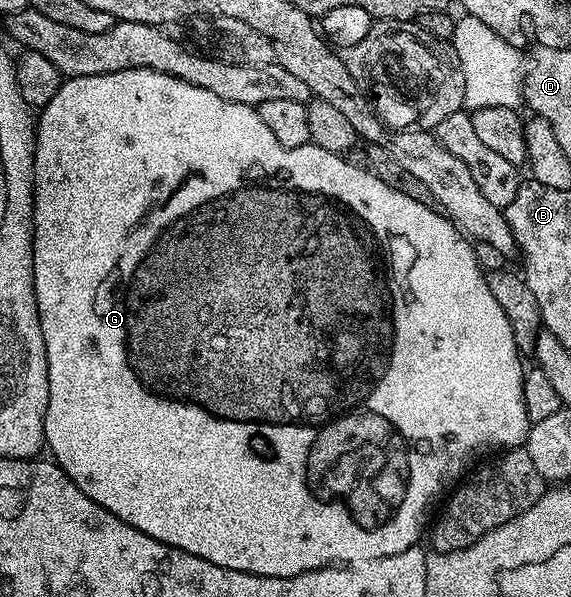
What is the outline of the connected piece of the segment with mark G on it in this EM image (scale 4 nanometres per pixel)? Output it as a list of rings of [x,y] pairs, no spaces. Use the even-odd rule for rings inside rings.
[[[125,69],[125,70],[124,70],[124,71],[116,71],[116,72],[115,72],[115,73],[109,73],[109,74],[108,74],[108,75],[88,75],[88,76],[87,76],[87,77],[71,77],[71,78],[69,78],[69,79],[66,79],[66,80],[63,80],[63,82],[62,82],[62,86],[61,86],[61,87],[60,87],[60,91],[56,91],[56,96],[55,96],[55,97],[54,97],[54,98],[53,98],[53,99],[52,99],[52,103],[48,103],[48,104],[47,104],[47,105],[46,105],[46,106],[45,106],[45,107],[43,107],[43,109],[41,109],[41,111],[40,111],[40,112],[39,112],[39,113],[38,113],[38,114],[37,114],[37,117],[36,117],[36,143],[35,143],[35,144],[34,144],[34,215],[33,215],[33,218],[32,218],[32,224],[33,224],[33,226],[34,226],[34,238],[33,238],[33,239],[32,239],[32,275],[33,275],[33,276],[34,276],[34,294],[35,294],[35,295],[36,295],[36,307],[37,307],[37,308],[38,308],[38,318],[39,318],[39,319],[40,319],[40,331],[41,331],[41,332],[42,332],[42,338],[43,338],[43,339],[44,339],[44,347],[45,347],[45,348],[46,348],[46,362],[47,362],[47,363],[48,363],[48,411],[47,411],[47,412],[46,412],[46,414],[45,414],[45,415],[44,415],[44,445],[45,445],[45,448],[46,448],[46,449],[47,449],[47,450],[48,450],[48,453],[49,453],[49,449],[50,449],[50,453],[51,453],[51,454],[50,454],[50,453],[49,453],[49,456],[50,456],[50,457],[51,457],[51,458],[53,458],[53,460],[54,460],[54,461],[55,461],[55,462],[56,462],[56,464],[58,464],[58,465],[59,465],[59,466],[60,466],[60,468],[62,468],[62,469],[63,469],[63,470],[64,470],[64,472],[66,472],[66,474],[67,474],[67,475],[68,475],[68,477],[69,477],[69,478],[70,478],[70,479],[72,479],[72,483],[76,483],[76,487],[80,487],[80,491],[84,491],[84,495],[88,495],[88,499],[92,499],[92,500],[93,500],[93,501],[95,501],[95,502],[96,502],[96,503],[100,503],[100,507],[104,507],[104,508],[105,508],[105,509],[107,509],[107,510],[108,510],[108,511],[112,511],[112,515],[116,515],[116,519],[124,519],[124,523],[128,523],[128,524],[129,524],[129,525],[131,525],[131,526],[132,526],[132,527],[136,527],[136,531],[140,531],[140,532],[141,532],[141,533],[143,533],[143,534],[144,534],[144,535],[148,535],[148,536],[149,536],[149,537],[151,537],[151,538],[152,538],[152,539],[156,539],[156,540],[157,540],[157,541],[159,541],[159,542],[160,542],[160,543],[164,543],[164,544],[165,544],[165,545],[170,545],[170,546],[171,546],[171,547],[173,547],[173,548],[174,548],[174,549],[179,549],[179,550],[180,550],[180,551],[188,551],[188,555],[196,555],[196,556],[197,556],[197,557],[199,557],[199,558],[200,558],[200,559],[208,559],[208,563],[216,563],[216,567],[228,567],[228,568],[229,568],[229,569],[231,569],[231,570],[232,570],[232,571],[248,571],[248,572],[249,572],[249,573],[251,573],[251,574],[252,574],[252,575],[264,575],[264,576],[265,576],[265,577],[295,577],[295,576],[296,576],[296,575],[300,575],[300,574],[301,574],[301,573],[307,573],[307,572],[308,572],[308,571],[316,571],[316,570],[317,570],[317,569],[327,569],[327,567],[328,567],[328,566],[330,566],[330,565],[344,565],[344,564],[347,564],[347,563],[361,563],[361,562],[363,562],[363,561],[375,561],[375,560],[376,560],[376,559],[384,559],[384,558],[385,558],[385,557],[391,557],[391,556],[392,556],[392,555],[400,555],[400,551],[408,551],[408,550],[409,550],[409,549],[410,549],[410,548],[412,548],[412,546],[414,546],[414,545],[416,545],[416,544],[419,544],[419,541],[420,541],[420,538],[418,538],[418,536],[420,536],[420,535],[421,535],[421,533],[422,533],[422,528],[424,528],[424,527],[425,527],[425,525],[426,525],[426,521],[425,521],[425,519],[424,519],[424,518],[422,518],[422,516],[424,516],[424,515],[425,515],[425,513],[426,513],[426,512],[428,512],[428,511],[429,511],[429,509],[430,509],[430,504],[432,504],[432,503],[433,503],[433,501],[434,501],[434,500],[436,500],[436,499],[437,499],[437,497],[438,497],[438,496],[440,496],[440,495],[441,495],[441,493],[442,493],[442,488],[444,488],[444,487],[445,487],[445,485],[450,485],[450,484],[451,484],[451,485],[450,485],[450,486],[453,486],[453,485],[454,485],[454,484],[455,484],[455,482],[457,482],[457,481],[458,481],[458,480],[459,480],[459,478],[461,478],[461,477],[462,477],[462,476],[463,476],[463,474],[462,474],[462,475],[461,475],[461,473],[462,473],[462,472],[464,472],[464,471],[465,471],[465,469],[466,469],[466,468],[468,468],[468,467],[469,467],[469,465],[470,465],[470,464],[472,464],[472,463],[473,463],[473,461],[474,461],[474,460],[476,460],[476,459],[477,459],[477,457],[478,457],[478,456],[480,456],[480,455],[481,455],[481,453],[486,453],[486,452],[488,452],[488,451],[489,451],[489,449],[498,449],[498,450],[497,450],[497,451],[509,451],[509,450],[512,450],[512,449],[516,449],[516,448],[519,448],[519,446],[521,446],[521,445],[522,445],[522,444],[523,444],[523,442],[525,442],[525,440],[526,440],[526,434],[527,434],[527,433],[529,433],[529,432],[530,432],[530,427],[531,427],[531,424],[532,424],[532,422],[531,422],[531,419],[530,419],[530,415],[529,415],[529,413],[527,413],[527,411],[526,411],[526,382],[527,382],[527,378],[526,378],[526,377],[525,377],[525,376],[523,376],[523,377],[522,377],[522,362],[524,362],[524,361],[523,361],[523,358],[522,358],[522,357],[521,357],[521,356],[520,356],[520,352],[519,352],[519,350],[518,350],[518,347],[517,347],[517,345],[516,345],[516,343],[515,343],[515,342],[514,342],[514,337],[513,337],[513,327],[512,327],[512,326],[511,326],[511,325],[510,325],[510,323],[509,323],[509,319],[507,319],[507,318],[506,318],[506,317],[505,317],[505,313],[504,313],[504,311],[503,311],[503,310],[502,310],[502,309],[501,309],[501,307],[500,307],[500,304],[498,304],[498,302],[497,302],[497,301],[496,301],[496,298],[495,298],[495,296],[494,296],[494,295],[492,295],[492,291],[491,291],[491,290],[490,290],[490,289],[489,289],[489,283],[488,283],[488,281],[487,281],[487,274],[486,274],[486,273],[485,273],[485,272],[483,272],[483,270],[482,270],[482,268],[481,268],[481,266],[479,266],[479,265],[478,265],[478,263],[477,263],[477,257],[476,257],[476,255],[475,255],[475,254],[474,254],[474,245],[473,245],[473,244],[471,244],[471,242],[470,242],[470,241],[469,241],[469,240],[467,240],[467,238],[466,238],[466,237],[465,237],[465,236],[463,236],[463,234],[461,234],[461,233],[459,233],[459,232],[458,232],[458,227],[457,227],[457,225],[455,225],[455,224],[454,224],[454,222],[453,222],[453,221],[451,221],[451,220],[450,220],[450,218],[449,218],[449,217],[447,217],[447,216],[446,216],[446,214],[445,214],[445,213],[443,213],[443,212],[441,212],[441,211],[439,211],[439,210],[438,210],[438,209],[429,209],[429,208],[428,208],[428,207],[424,207],[424,203],[416,203],[416,199],[412,199],[412,198],[411,198],[411,197],[409,197],[409,196],[408,196],[408,195],[404,195],[404,194],[403,194],[403,193],[401,193],[401,192],[400,192],[400,191],[396,191],[396,190],[395,190],[395,189],[393,189],[393,188],[392,188],[392,187],[388,187],[388,183],[384,183],[384,182],[383,182],[383,181],[381,181],[381,180],[380,180],[380,179],[379,179],[379,177],[377,177],[377,176],[376,176],[376,174],[375,174],[375,173],[372,173],[372,172],[370,172],[370,170],[369,170],[369,168],[366,168],[366,167],[363,167],[363,166],[362,166],[362,165],[361,165],[361,164],[359,164],[359,165],[360,165],[360,166],[358,166],[358,165],[353,165],[353,163],[352,163],[352,162],[350,162],[350,161],[346,161],[346,160],[350,160],[350,159],[347,159],[347,158],[346,158],[346,157],[345,157],[345,156],[343,156],[343,154],[340,154],[340,153],[333,153],[333,152],[332,152],[332,151],[324,151],[324,147],[316,147],[316,146],[315,146],[315,145],[311,145],[311,144],[309,144],[309,145],[305,145],[305,146],[304,146],[304,147],[292,147],[292,148],[291,148],[291,149],[286,149],[286,148],[285,148],[285,147],[284,147],[284,143],[279,143],[279,141],[278,141],[278,140],[277,140],[277,139],[275,139],[275,137],[273,137],[273,135],[272,135],[272,131],[268,131],[268,126],[267,126],[267,125],[265,125],[265,124],[264,124],[264,119],[260,119],[260,115],[259,115],[259,114],[258,114],[258,111],[257,111],[257,108],[255,108],[255,106],[252,106],[252,105],[245,105],[245,104],[244,104],[244,103],[228,103],[228,99],[220,99],[220,95],[212,95],[212,91],[204,91],[204,87],[196,87],[196,86],[195,86],[195,85],[193,85],[193,84],[192,84],[192,83],[184,83],[184,79],[176,79],[176,78],[175,78],[175,77],[173,77],[173,76],[172,76],[172,75],[168,75],[168,74],[167,74],[167,73],[161,73],[161,72],[160,72],[160,71],[152,71],[152,70],[151,70],[151,69]]]

